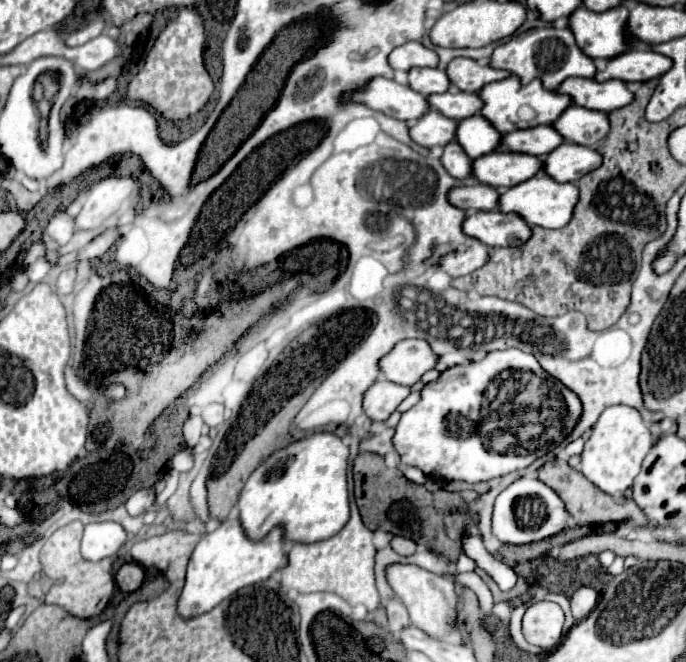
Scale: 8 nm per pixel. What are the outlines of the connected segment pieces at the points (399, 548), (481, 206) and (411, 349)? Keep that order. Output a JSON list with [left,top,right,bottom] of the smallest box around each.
[[390,536,416,556],[448,184,500,212],[380,340,438,386]]

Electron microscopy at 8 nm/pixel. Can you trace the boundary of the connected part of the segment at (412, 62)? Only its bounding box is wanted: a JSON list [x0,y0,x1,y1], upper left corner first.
[388,42,438,70]

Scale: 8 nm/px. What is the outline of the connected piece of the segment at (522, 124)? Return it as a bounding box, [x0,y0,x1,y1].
[478,76,572,134]

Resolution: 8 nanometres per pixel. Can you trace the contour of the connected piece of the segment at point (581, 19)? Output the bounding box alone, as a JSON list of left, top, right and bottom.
[570,4,632,58]

